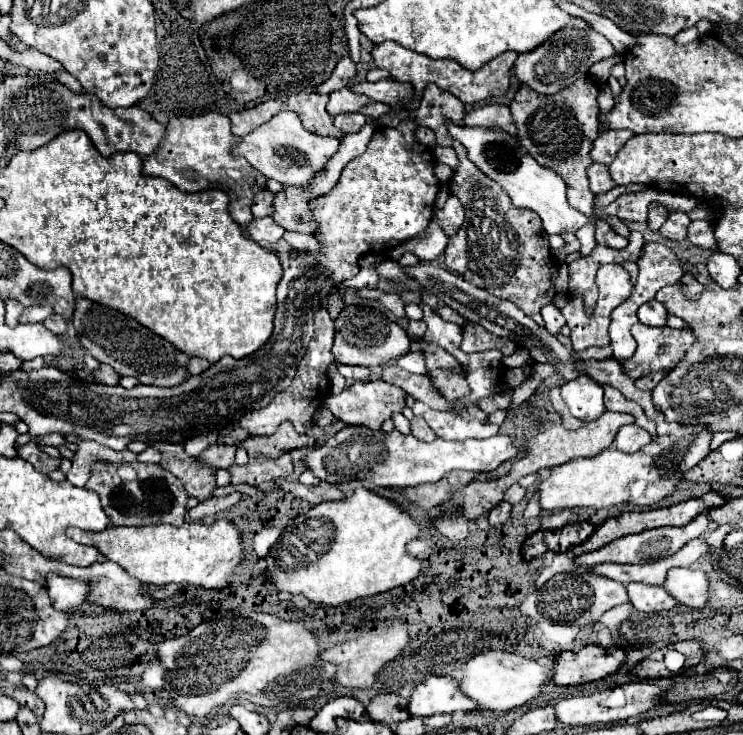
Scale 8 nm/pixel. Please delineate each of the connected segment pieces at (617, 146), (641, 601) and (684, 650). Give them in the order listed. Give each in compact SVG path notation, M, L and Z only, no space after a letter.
M609 130L609 132L601 132L599 138L593 144L591 156L595 162L601 164L611 164L617 156L617 152L623 148L623 144L633 136L633 132L629 130Z
M627 584L631 604L641 612L661 612L671 610L679 602L665 592L663 586L647 586L647 584Z
M695 640L677 642L677 644L673 644L673 648L685 656L685 668L695 666L701 660L701 656L703 656L703 644L699 644Z

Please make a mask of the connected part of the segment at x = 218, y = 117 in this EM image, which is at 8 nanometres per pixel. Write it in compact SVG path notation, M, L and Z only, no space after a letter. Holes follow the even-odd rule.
M209 112L203 116L179 116L167 124L167 136L159 150L143 160L143 170L147 176L159 176L175 184L181 192L197 192L205 188L219 188L229 194L229 212L233 220L247 228L253 222L251 202L257 190L265 188L267 178L261 176L245 158L233 156L231 148L241 142L241 138L231 134L231 120L225 114ZM185 172L195 172L197 180L189 180Z

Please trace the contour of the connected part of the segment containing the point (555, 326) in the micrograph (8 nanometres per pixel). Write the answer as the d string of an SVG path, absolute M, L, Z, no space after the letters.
M547 304L543 310L541 310L541 316L543 316L543 322L545 322L545 328L553 334L557 334L561 330L561 326L565 324L565 318L561 314L561 310L555 306L555 304Z

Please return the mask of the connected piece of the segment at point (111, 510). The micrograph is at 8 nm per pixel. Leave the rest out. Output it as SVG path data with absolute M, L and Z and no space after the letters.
M95 462L91 468L91 478L85 488L93 490L101 498L101 506L109 514L115 526L147 526L147 524L173 524L181 526L187 516L187 500L181 480L177 480L171 472L167 472L161 464L129 464L135 470L135 478L125 480L119 476L119 466L109 462Z

